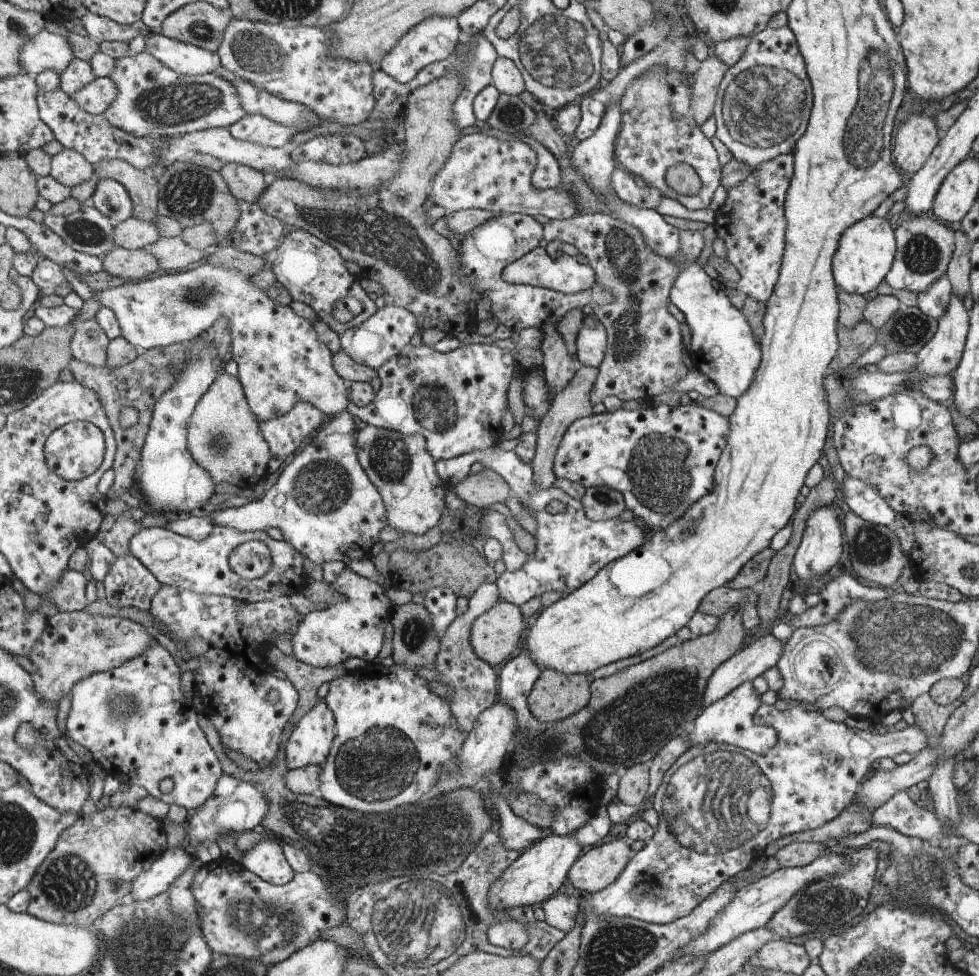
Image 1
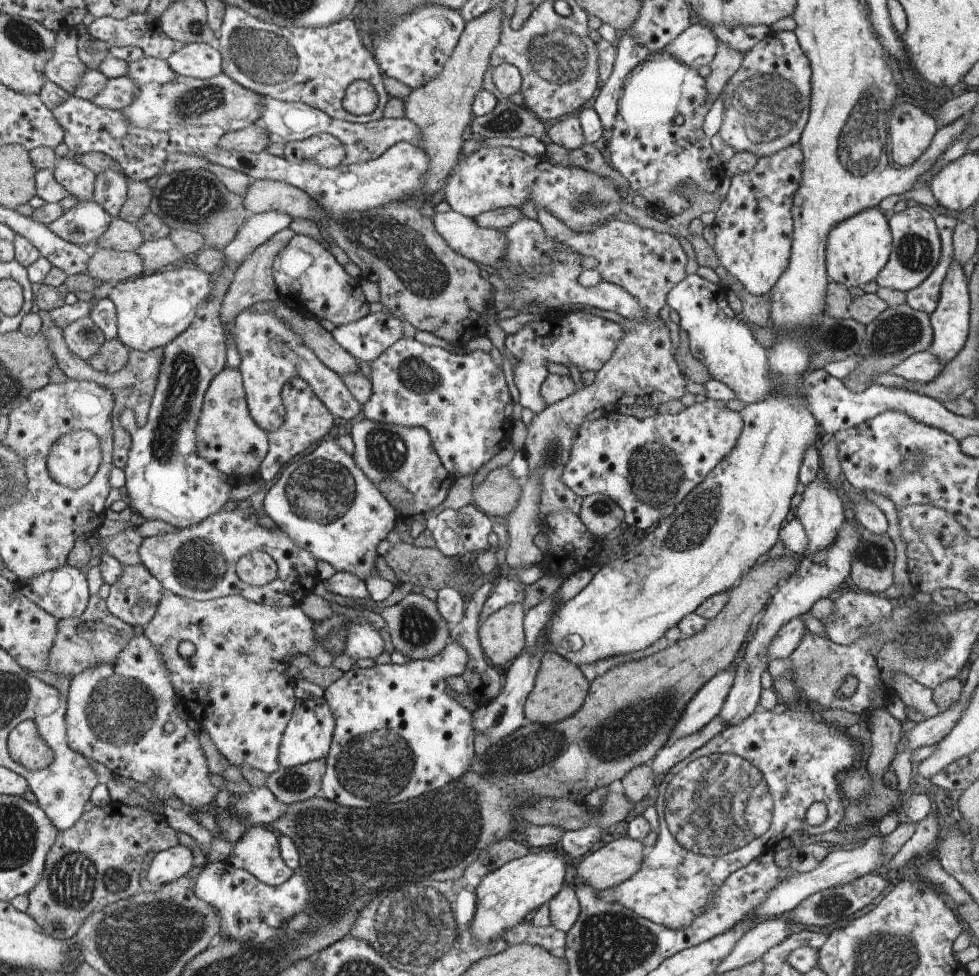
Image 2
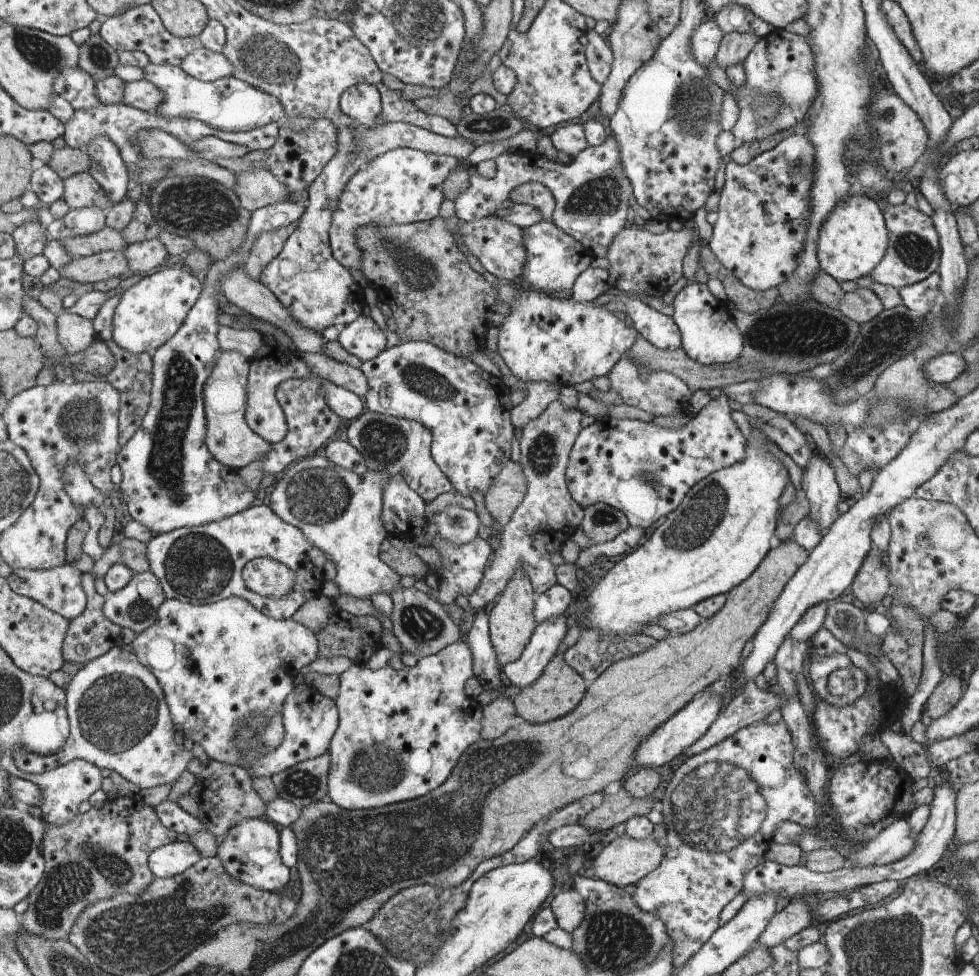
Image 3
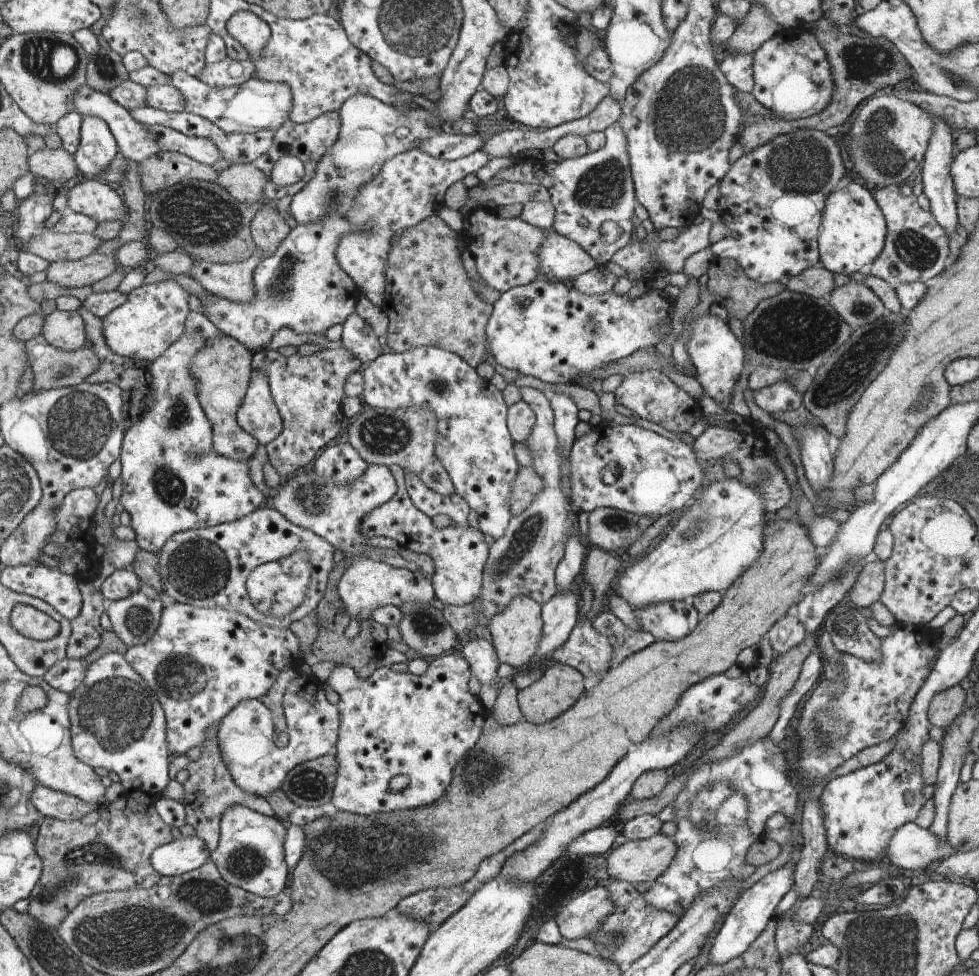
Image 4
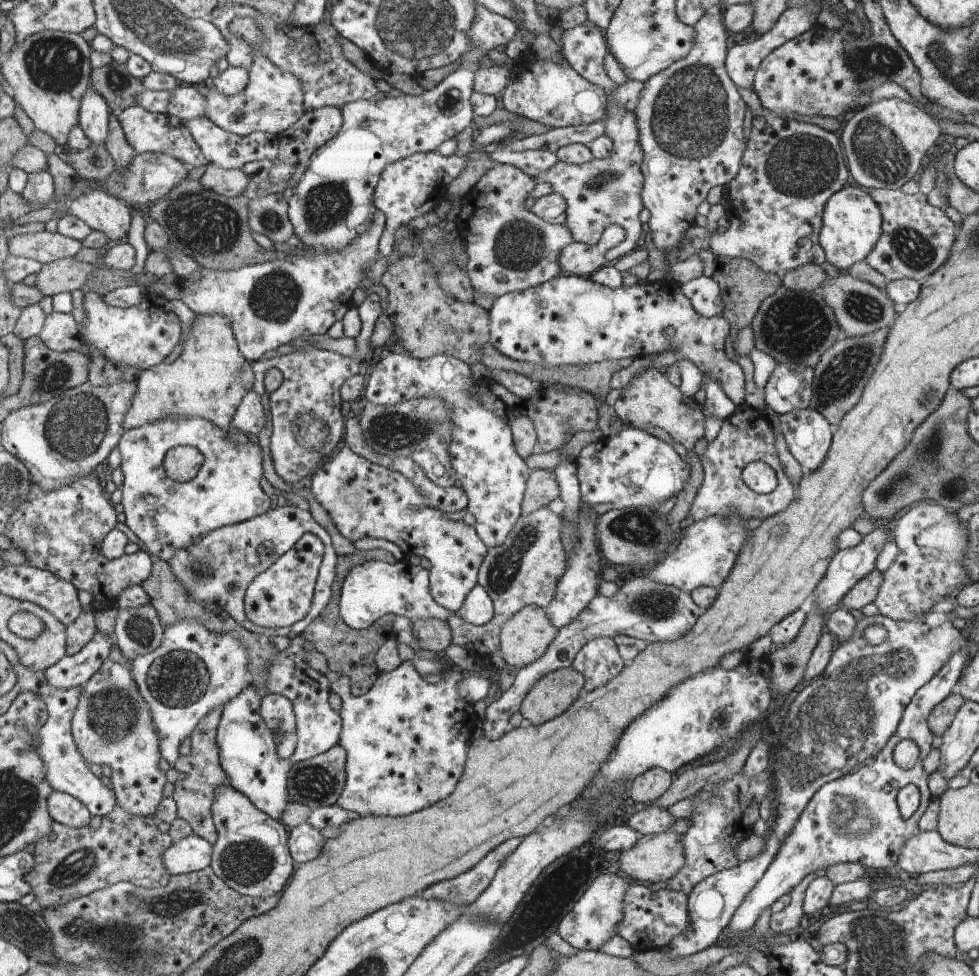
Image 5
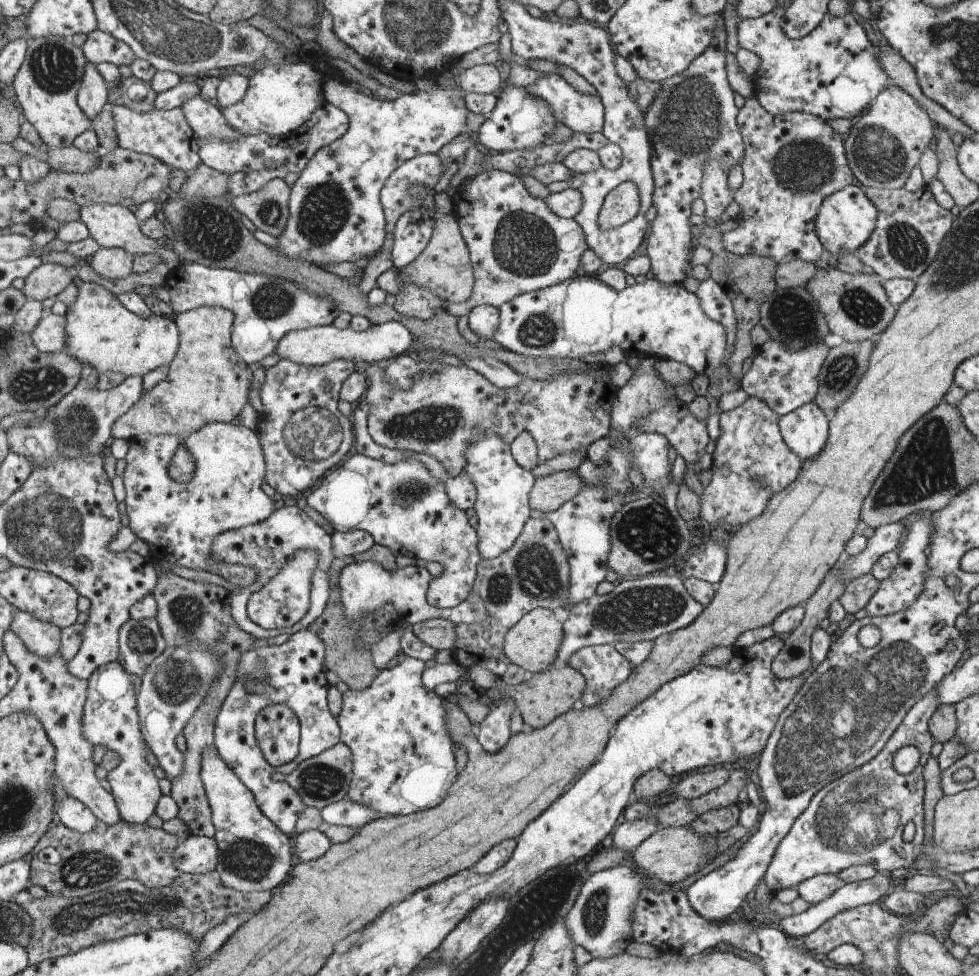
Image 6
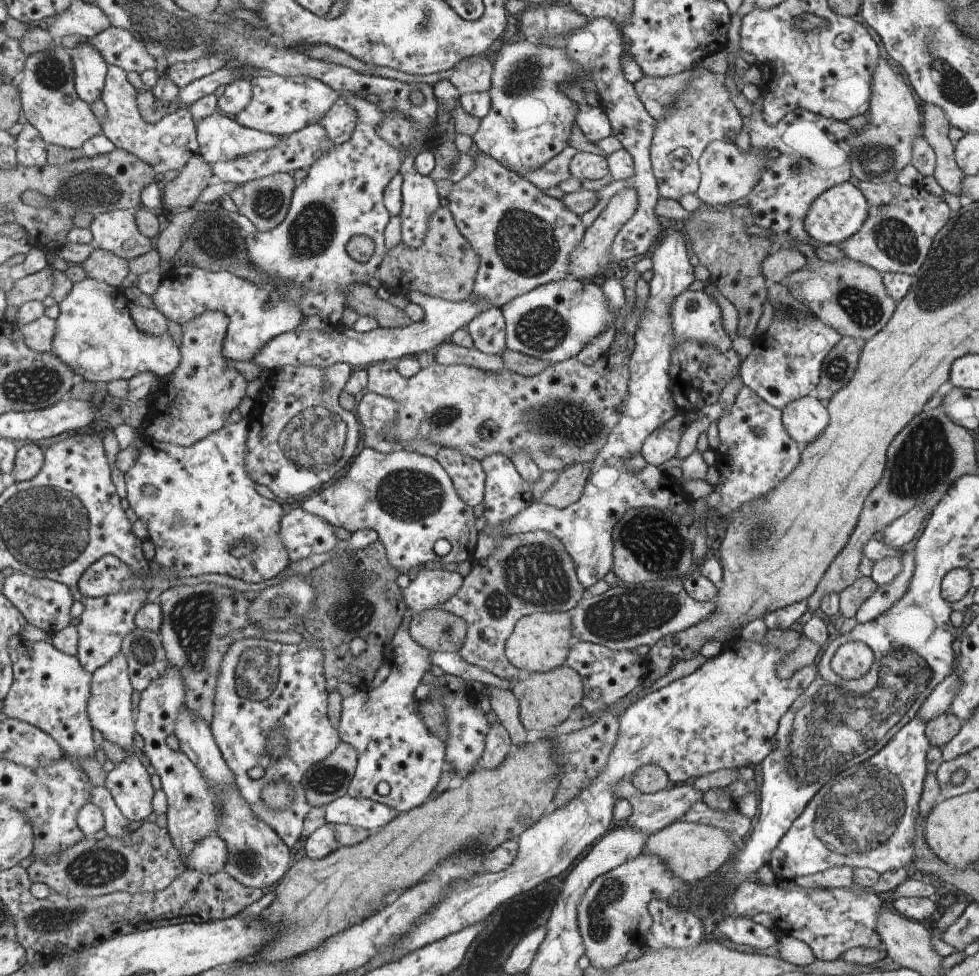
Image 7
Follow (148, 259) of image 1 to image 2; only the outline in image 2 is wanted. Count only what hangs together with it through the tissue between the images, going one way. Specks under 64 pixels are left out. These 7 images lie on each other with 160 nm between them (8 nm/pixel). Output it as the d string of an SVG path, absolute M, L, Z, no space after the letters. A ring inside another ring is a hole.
M96 248L88 259L86 273L93 279L117 284L145 274L143 266L144 262L136 252Z

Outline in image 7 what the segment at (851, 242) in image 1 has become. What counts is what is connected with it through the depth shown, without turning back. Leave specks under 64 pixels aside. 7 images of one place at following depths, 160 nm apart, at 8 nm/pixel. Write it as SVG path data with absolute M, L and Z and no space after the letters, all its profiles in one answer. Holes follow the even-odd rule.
M846 181L825 190L812 204L804 217L805 229L814 242L840 245L857 233L868 218L869 204L860 189Z

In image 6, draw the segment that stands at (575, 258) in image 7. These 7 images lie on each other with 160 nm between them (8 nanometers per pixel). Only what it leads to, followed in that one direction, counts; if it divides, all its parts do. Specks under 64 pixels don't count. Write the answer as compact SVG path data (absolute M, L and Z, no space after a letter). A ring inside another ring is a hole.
M632 181L623 182L607 194L599 214L599 226L604 231L620 228L639 213L640 207L639 187Z

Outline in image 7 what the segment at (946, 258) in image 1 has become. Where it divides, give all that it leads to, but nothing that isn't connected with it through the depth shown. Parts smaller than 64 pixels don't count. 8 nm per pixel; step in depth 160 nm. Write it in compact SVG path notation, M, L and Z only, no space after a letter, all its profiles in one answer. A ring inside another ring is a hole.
M860 181L858 188L868 201L868 218L857 233L838 245L839 248L848 258L870 265L882 274L916 275L927 259L936 234L951 217L948 204L943 197L928 193L922 185Z

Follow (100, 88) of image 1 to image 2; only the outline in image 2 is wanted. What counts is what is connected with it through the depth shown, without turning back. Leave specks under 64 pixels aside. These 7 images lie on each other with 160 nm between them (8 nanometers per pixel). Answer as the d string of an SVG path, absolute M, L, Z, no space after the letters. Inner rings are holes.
M116 77L108 79L104 90L92 101L96 106L122 111L135 101L138 93L139 86L130 77Z

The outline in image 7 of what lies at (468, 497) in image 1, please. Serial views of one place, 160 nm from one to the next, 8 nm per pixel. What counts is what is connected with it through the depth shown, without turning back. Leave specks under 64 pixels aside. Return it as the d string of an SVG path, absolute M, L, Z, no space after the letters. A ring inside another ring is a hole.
M574 463L556 474L556 478L544 490L542 498L538 502L555 506L559 509L574 504L583 496L583 490L587 486L588 477L591 476L589 463Z

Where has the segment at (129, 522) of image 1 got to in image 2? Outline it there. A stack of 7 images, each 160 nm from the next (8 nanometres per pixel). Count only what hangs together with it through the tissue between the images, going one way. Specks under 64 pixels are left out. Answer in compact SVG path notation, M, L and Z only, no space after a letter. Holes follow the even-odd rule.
M134 528L126 530L126 532L120 531L120 534L111 537L99 538L99 542L106 552L119 560L125 567L141 564L139 548L144 539Z

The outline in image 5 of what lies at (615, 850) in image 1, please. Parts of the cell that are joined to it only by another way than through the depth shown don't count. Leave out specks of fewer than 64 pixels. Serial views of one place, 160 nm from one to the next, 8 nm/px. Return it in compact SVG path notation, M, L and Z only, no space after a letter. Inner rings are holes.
M665 831L656 835L642 835L640 841L636 842L633 848L618 852L615 855L615 860L620 862L620 871L638 882L667 883L683 869L686 851L683 848L682 836L672 831Z

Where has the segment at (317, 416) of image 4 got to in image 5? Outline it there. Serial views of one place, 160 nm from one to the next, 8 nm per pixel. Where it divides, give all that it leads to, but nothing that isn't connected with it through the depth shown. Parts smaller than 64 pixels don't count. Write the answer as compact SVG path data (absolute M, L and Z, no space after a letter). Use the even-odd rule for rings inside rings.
M370 294L357 308L362 320L362 333L355 339L356 354L340 355L325 349L300 350L286 356L276 356L270 360L252 362L255 368L255 392L264 392L266 372L277 368L284 377L278 390L268 396L270 400L270 418L272 419L272 436L270 436L270 452L274 461L274 469L278 476L288 484L300 484L300 480L318 468L318 464L332 454L336 444L344 436L344 418L340 414L340 406L334 402L340 396L340 386L352 377L359 375L359 366L370 352L370 338L378 316L383 312L382 298L378 294Z

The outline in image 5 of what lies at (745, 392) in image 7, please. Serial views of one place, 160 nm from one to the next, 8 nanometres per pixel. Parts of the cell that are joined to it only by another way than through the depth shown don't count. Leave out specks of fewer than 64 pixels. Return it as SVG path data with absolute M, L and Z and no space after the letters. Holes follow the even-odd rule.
M742 403L730 418L727 418L720 428L717 437L708 444L701 463L704 478L698 494L690 506L689 516L694 521L704 520L716 515L742 516L755 524L762 519L775 517L778 512L786 510L788 504L795 498L795 487L788 478L776 451L776 426L772 425L772 418L768 418L765 410L760 411ZM762 461L768 463L776 473L777 487L770 493L757 494L746 486L742 472L748 464Z

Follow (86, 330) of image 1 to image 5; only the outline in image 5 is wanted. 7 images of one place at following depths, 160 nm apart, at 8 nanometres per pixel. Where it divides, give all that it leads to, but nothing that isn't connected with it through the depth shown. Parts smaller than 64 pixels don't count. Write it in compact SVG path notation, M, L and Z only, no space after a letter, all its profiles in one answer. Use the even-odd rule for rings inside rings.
M53 312L45 316L45 324L40 339L47 344L49 350L56 353L79 351L82 338L78 320L71 313Z

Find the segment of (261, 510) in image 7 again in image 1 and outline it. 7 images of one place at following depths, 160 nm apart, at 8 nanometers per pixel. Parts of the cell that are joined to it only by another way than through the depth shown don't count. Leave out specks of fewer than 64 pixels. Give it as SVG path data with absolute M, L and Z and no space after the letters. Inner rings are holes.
M206 333L188 341L188 366L183 376L176 381L157 403L151 420L147 444L143 447L142 458L137 468L140 492L146 509L153 512L165 510L200 514L206 500L214 494L215 480L202 466L195 462L187 447L188 420L192 416L200 396L211 389L218 376L218 350L206 340Z

